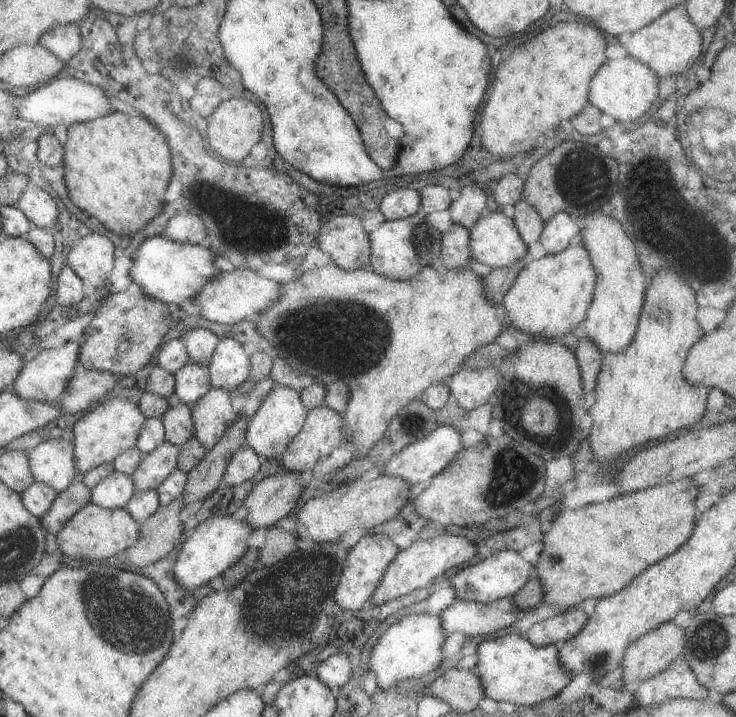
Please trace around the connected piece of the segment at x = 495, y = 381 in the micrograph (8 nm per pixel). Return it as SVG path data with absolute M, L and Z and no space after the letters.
M493 366L473 370L459 368L451 375L447 387L457 406L471 410L490 400L500 382L501 374Z

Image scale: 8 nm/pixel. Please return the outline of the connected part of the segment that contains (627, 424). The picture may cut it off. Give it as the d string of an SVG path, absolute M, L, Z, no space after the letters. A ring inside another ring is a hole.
M659 270L653 276L649 288L644 290L642 308L631 344L623 352L602 356L589 340L580 337L577 340L577 348L573 353L580 372L582 390L585 394L593 390L595 394L595 401L587 412L591 418L588 440L593 460L599 466L614 464L616 467L629 455L648 444L673 437L681 429L685 430L690 425L696 426L706 411L709 388L691 386L681 376L685 355L689 352L689 348L704 335L693 318L698 306L693 300L691 288L685 282L687 281L669 270Z

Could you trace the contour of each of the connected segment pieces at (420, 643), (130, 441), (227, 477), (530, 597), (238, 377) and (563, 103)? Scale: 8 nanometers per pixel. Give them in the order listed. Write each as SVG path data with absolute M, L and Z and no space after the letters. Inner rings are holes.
M414 613L403 616L393 622L373 644L365 662L364 671L375 676L377 689L380 691L395 687L411 677L425 675L440 664L440 649L445 641L438 616L426 616Z
M144 393L138 402L120 397L105 398L97 408L87 412L73 427L73 461L79 476L102 463L111 463L121 452L134 447L143 422L150 417L161 417L174 399Z
M243 444L227 462L224 476L220 481L223 482L221 486L235 487L251 479L263 462L264 458L259 457L251 448Z
M686 477L665 486L647 487L645 490L613 497L611 500L575 508L561 508L542 529L538 539L543 548L527 582L511 598L515 608L527 610L542 603L569 609L575 608L585 598L603 598L619 592L642 570L675 552L689 538L697 517L693 506L695 498L697 488L691 478Z
M220 339L207 364L210 387L233 392L248 378L248 360L248 355L234 339Z
M561 22L515 46L493 72L493 84L487 88L489 104L479 112L484 151L499 158L527 152L561 120L577 114L585 106L589 80L605 62L605 44L601 30L591 22Z

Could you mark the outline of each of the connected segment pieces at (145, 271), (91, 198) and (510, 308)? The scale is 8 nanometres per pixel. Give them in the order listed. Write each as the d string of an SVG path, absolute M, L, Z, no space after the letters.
M157 237L143 240L132 257L128 276L143 295L163 305L173 303L179 306L184 300L191 300L196 291L219 272L211 260L215 257L203 245L178 244Z
M112 111L91 121L71 122L67 125L67 138L63 145L59 144L50 129L43 131L35 145L37 161L43 168L62 168L66 194L73 205L94 217L107 231L115 235L132 236L165 206L160 199L171 174L170 152L161 132L145 116L135 112L122 114Z
M576 240L558 254L545 255L534 243L526 254L505 267L486 270L482 284L487 300L501 306L516 330L532 337L552 339L573 333L585 318L595 287L595 272L587 250Z

